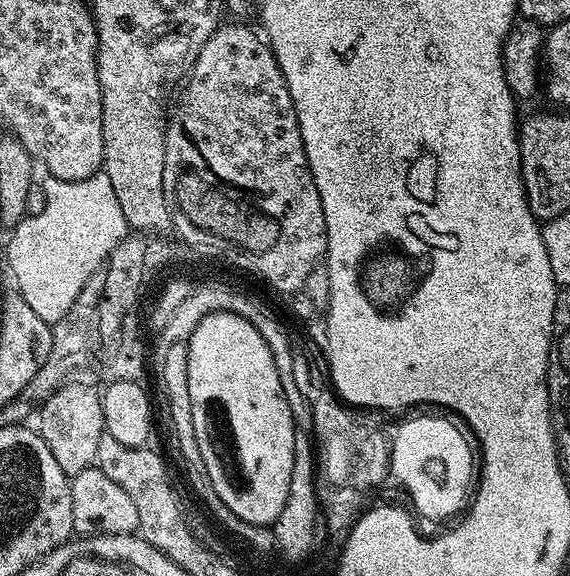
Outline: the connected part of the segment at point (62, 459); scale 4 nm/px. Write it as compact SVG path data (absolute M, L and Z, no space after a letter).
M60 383L56 392L37 409L37 431L39 437L49 446L57 466L61 466L68 478L95 464L97 446L105 434L103 427L103 397L100 389L87 384Z

